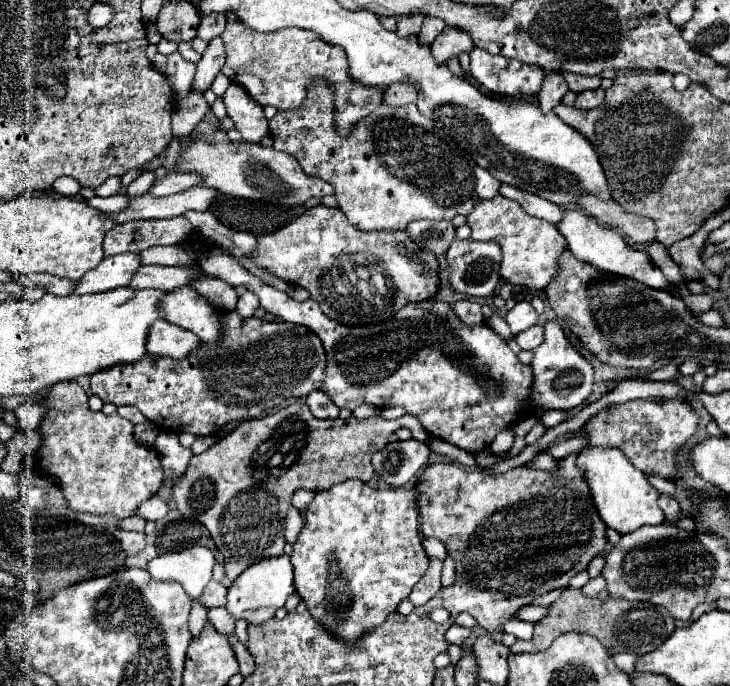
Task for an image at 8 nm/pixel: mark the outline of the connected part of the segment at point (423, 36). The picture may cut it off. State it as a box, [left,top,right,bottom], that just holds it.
[420,17,444,45]

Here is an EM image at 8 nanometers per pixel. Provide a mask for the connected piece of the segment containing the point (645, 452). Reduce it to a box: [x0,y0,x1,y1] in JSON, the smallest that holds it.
[582,395,698,479]

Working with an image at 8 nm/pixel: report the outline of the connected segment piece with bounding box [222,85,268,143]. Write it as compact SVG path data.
M230 85L224 93L228 117L248 143L258 143L268 133L268 119L262 115L262 107L244 93L244 87Z

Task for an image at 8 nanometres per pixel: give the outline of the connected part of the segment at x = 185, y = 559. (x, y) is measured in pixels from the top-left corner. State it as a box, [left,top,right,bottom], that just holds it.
[148,545,214,599]

